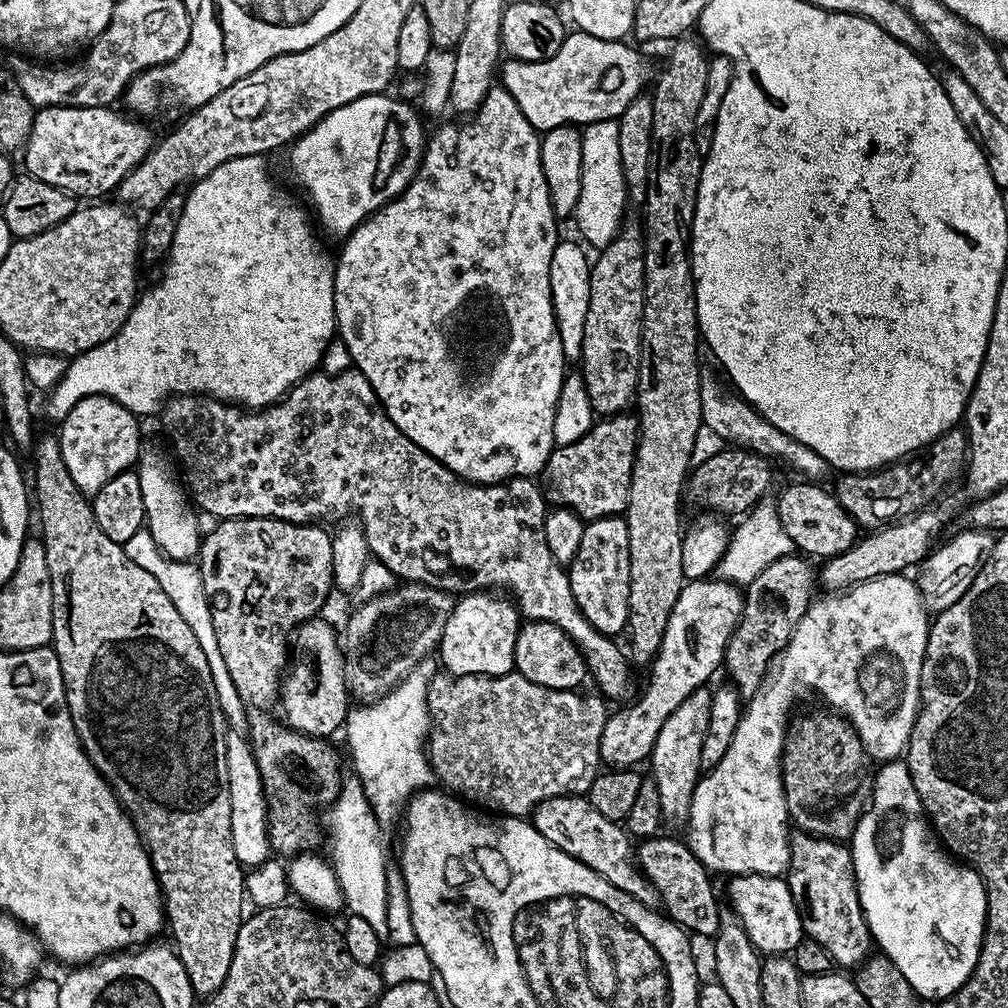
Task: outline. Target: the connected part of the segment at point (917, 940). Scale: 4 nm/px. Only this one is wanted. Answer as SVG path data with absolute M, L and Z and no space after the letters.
M897 758L879 765L872 781L871 801L868 807L865 808L863 816L860 817L856 832L850 841L850 847L852 849L854 870L856 871L858 898L868 923L868 929L872 932L875 947L883 955L888 956L890 962L894 962L894 966L898 966L898 970L902 970L902 975L905 976L906 982L910 982L910 986L916 991L917 996L925 1001L933 1000L933 1002L951 998L968 981L970 974L980 961L980 951L984 945L984 927L988 924L988 899L986 898L986 890L980 875L972 868L969 868L967 864L949 855L944 845L940 843L928 817L924 815L924 807L918 798L918 790L914 790L914 782L910 778L910 770L903 759Z

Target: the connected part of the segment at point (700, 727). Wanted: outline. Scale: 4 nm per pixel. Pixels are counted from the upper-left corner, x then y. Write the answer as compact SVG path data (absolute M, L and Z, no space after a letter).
M707 687L694 690L694 694L690 694L690 698L686 698L686 702L682 702L666 722L662 722L662 730L654 742L650 776L658 786L660 813L667 827L683 829L690 818L690 802L702 775L702 742L708 733L711 702L712 692Z

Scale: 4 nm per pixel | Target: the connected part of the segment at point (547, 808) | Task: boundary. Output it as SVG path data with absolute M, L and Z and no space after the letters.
M583 795L552 797L542 801L531 813L530 823L544 835L546 842L590 866L590 870L602 874L606 882L618 886L618 890L630 894L648 908L655 909L660 904L660 895L634 863L634 844L631 844L633 841L629 833L617 821L602 818L602 814L598 814Z

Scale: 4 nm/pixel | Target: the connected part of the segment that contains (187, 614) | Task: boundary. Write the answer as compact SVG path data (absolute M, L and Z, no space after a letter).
M146 528L140 529L127 540L124 552L131 560L138 562L138 566L150 570L150 574L158 578L158 586L166 590L166 598L174 602L174 610L178 610L178 614L182 614L182 619L190 626L190 630L194 630L194 638L198 638L198 646L202 646L202 654L206 654L206 662L210 662L210 674L214 678L214 690L218 694L218 702L221 706L227 705L229 671L226 670L226 662L222 659L222 650L218 650L218 634L214 634L214 622L210 618L210 606L202 586L199 567L187 560L172 560L165 556L164 551L154 542L153 536Z

